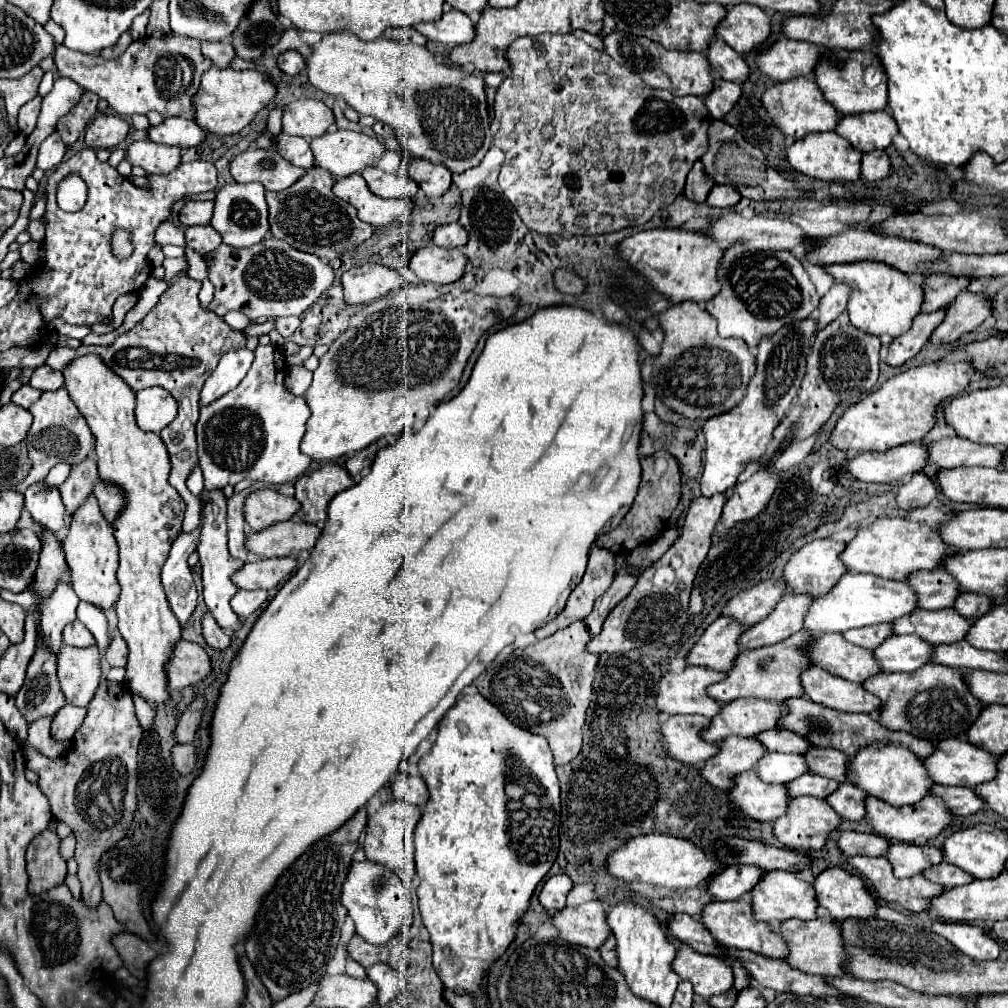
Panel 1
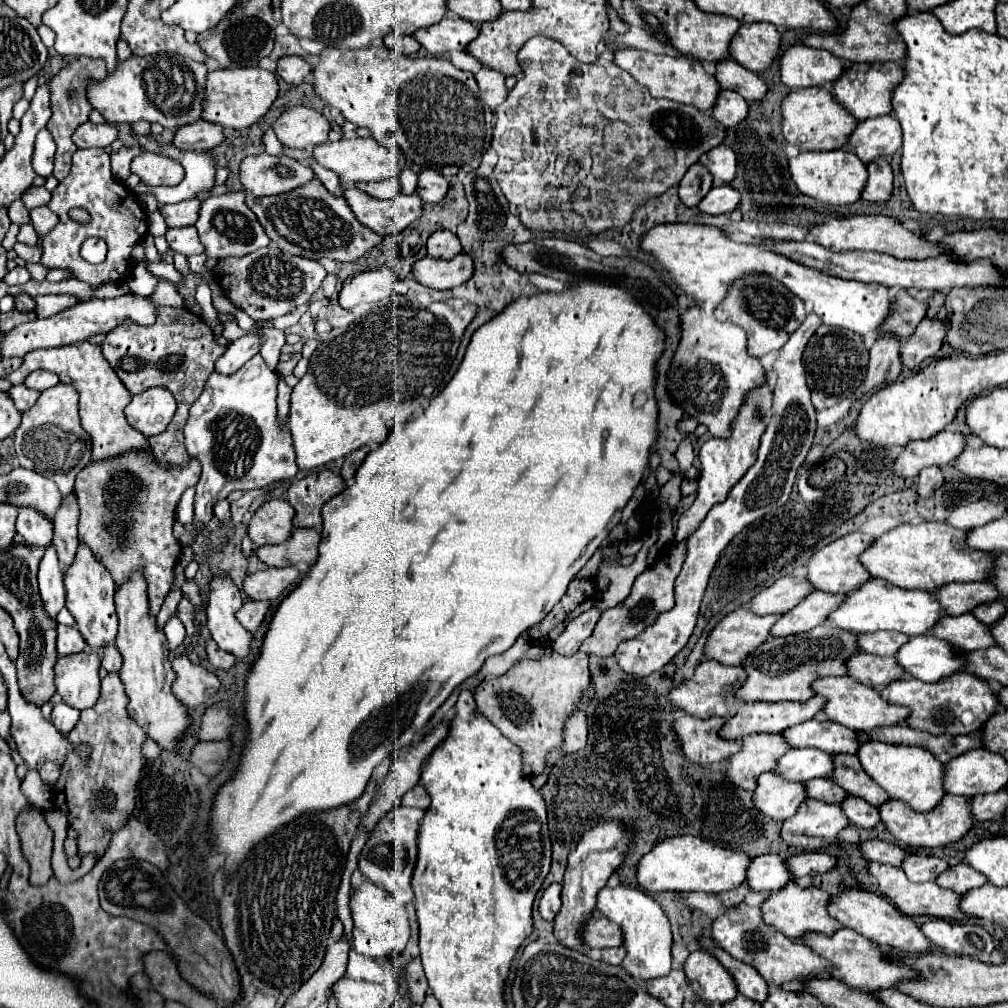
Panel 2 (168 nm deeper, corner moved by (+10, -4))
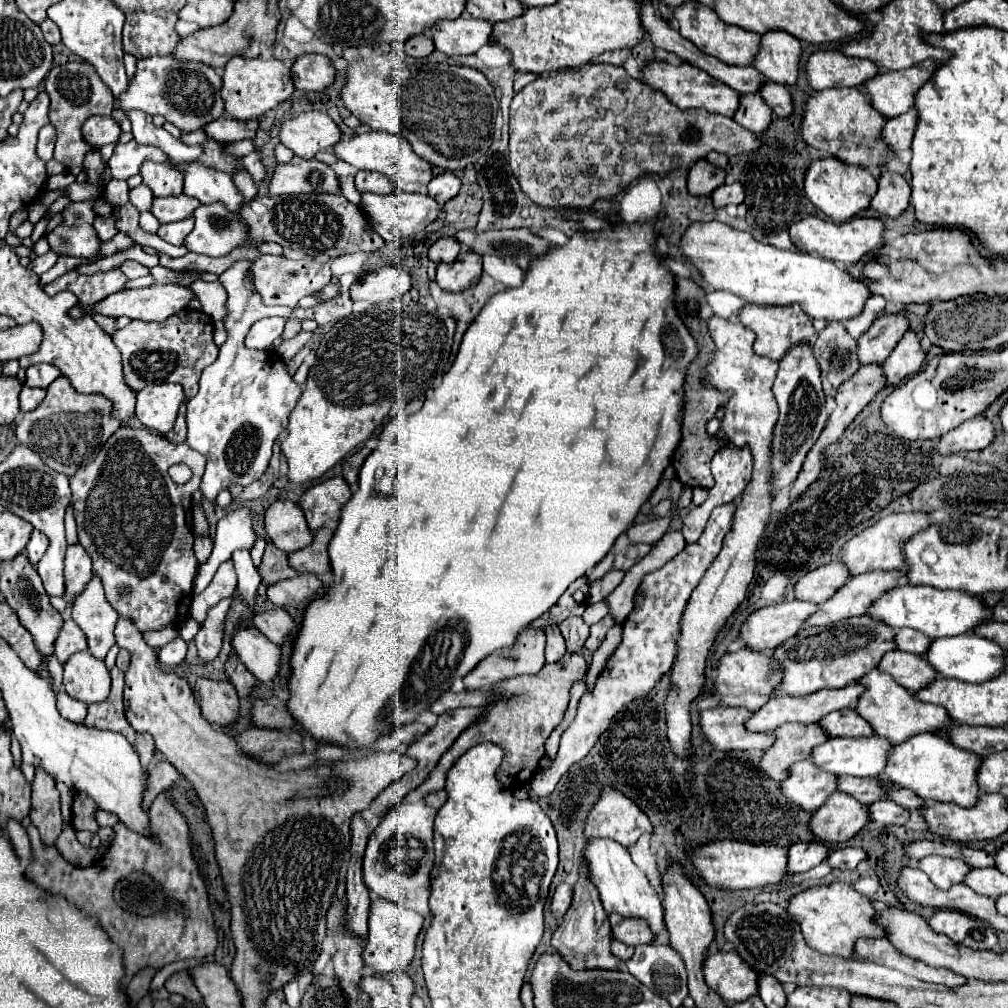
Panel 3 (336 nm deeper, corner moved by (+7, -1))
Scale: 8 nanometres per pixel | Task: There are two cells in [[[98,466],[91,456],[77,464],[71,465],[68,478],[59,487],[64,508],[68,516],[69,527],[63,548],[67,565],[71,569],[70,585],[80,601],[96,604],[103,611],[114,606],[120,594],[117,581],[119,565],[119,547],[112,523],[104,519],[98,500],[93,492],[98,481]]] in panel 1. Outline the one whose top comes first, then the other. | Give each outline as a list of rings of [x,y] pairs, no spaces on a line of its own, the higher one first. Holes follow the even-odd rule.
[[[87,455],[82,462],[71,465],[68,478],[59,487],[67,515],[73,514],[86,501],[98,479],[98,466],[91,456]]]
[[[93,491],[73,514],[69,514],[67,525],[69,529],[62,546],[71,569],[69,583],[80,601],[96,604],[105,611],[114,606],[120,594],[117,581],[119,547],[113,525],[104,519]]]

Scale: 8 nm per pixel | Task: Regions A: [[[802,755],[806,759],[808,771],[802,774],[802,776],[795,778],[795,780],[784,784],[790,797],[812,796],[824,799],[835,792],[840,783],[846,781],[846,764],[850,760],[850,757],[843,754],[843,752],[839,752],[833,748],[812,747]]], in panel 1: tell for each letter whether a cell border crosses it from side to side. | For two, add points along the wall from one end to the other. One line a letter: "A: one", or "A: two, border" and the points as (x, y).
A: two, border (808, 772), (831, 777), (839, 783)

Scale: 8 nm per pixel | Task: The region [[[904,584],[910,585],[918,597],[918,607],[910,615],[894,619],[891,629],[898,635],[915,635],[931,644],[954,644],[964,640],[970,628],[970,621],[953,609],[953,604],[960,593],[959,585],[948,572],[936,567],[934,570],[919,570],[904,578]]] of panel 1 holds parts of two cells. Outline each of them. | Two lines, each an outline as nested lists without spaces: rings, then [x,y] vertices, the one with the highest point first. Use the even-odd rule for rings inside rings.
[[[941,567],[912,572],[904,578],[904,584],[914,589],[918,608],[924,610],[951,608],[960,593],[957,582]]]
[[[953,607],[941,610],[914,609],[910,615],[894,619],[891,629],[898,635],[915,635],[931,644],[954,644],[964,640],[970,621]]]

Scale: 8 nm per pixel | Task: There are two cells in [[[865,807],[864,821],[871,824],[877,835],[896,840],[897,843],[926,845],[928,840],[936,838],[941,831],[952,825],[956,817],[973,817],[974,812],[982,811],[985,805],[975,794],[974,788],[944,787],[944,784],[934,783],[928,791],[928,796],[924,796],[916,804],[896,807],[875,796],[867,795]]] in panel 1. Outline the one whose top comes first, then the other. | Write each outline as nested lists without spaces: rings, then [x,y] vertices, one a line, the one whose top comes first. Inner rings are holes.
[[[934,783],[928,796],[942,800],[953,817],[973,817],[974,812],[982,811],[985,807],[974,788],[970,787],[944,787],[944,784]]]
[[[867,795],[865,807],[866,815],[864,816],[864,821],[871,824],[877,835],[884,836],[886,839],[896,840],[897,843],[926,845],[928,840],[936,838],[941,831],[952,825],[952,822],[956,820],[956,817],[949,813],[944,802],[939,798],[934,798],[934,796],[924,796],[916,804],[896,807],[879,800],[879,798],[875,798],[875,796]]]

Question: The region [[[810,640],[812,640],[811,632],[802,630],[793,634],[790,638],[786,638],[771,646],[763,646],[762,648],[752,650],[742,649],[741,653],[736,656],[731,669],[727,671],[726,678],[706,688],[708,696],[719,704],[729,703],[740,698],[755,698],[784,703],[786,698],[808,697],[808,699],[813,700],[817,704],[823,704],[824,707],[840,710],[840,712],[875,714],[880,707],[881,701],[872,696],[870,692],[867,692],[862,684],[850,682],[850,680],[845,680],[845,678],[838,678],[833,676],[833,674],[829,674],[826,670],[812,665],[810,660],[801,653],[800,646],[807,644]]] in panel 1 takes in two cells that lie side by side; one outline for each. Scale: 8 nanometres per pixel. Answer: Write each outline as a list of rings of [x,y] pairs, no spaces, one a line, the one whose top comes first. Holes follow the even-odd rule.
[[[799,631],[790,638],[771,646],[763,646],[752,650],[742,649],[735,658],[733,666],[727,671],[726,678],[706,688],[708,696],[719,704],[729,703],[740,698],[755,698],[784,703],[786,698],[804,697],[800,675],[810,665],[800,646],[812,640],[809,631]]]
[[[812,664],[801,672],[800,681],[804,697],[840,712],[875,714],[881,704],[862,684],[835,677]]]

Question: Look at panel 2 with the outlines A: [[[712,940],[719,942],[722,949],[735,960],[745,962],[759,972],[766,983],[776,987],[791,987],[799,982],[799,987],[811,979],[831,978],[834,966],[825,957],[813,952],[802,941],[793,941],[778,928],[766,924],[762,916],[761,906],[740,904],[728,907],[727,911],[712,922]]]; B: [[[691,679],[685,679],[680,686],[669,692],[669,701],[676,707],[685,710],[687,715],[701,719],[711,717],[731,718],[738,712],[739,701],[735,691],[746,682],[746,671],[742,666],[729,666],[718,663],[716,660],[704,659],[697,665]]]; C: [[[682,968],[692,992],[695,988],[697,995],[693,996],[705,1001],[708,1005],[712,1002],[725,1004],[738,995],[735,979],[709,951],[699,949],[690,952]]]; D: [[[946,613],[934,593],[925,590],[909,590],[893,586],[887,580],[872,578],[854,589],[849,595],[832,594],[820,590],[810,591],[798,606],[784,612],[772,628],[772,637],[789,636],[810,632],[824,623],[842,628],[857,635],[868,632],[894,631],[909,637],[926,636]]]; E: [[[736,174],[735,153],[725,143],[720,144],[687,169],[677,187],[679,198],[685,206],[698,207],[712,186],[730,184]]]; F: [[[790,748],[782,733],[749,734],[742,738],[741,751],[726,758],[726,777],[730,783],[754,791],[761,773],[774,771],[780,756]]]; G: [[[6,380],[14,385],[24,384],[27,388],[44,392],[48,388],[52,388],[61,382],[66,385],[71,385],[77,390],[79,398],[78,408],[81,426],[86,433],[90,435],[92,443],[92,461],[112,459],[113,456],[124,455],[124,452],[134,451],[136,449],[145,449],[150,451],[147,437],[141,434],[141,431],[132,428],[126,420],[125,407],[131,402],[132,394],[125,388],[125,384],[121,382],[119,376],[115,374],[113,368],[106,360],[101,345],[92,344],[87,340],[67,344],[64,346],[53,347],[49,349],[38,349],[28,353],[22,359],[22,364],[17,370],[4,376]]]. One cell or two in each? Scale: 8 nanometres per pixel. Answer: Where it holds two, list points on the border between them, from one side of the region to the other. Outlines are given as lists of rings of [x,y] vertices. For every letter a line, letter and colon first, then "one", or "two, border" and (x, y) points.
A: one
B: one
C: one
D: two, border (846, 595), (826, 618), (826, 622)
E: two, border (698, 163), (712, 175), (712, 182), (714, 184)
F: one
G: two, border (60, 381), (52, 371), (35, 369), (24, 379), (24, 383)

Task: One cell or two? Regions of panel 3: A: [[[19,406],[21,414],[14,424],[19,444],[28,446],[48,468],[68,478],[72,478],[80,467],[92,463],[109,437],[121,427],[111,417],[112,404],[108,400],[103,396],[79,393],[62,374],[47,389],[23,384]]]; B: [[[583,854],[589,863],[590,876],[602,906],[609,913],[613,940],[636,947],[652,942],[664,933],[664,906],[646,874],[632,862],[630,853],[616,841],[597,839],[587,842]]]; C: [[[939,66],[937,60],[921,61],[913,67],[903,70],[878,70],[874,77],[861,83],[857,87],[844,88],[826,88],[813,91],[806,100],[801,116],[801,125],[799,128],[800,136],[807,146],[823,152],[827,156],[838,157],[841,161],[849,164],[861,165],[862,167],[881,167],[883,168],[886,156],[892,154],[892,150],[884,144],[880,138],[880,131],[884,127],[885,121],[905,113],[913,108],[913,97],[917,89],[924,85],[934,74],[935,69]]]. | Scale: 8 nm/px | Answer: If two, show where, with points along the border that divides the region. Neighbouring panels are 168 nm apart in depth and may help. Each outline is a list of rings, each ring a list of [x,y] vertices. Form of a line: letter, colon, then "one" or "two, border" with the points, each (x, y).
A: two, border (47, 389), (37, 406), (21, 414)
B: two, border (609, 914), (611, 912), (618, 912), (623, 916), (642, 919), (655, 936)
C: two, border (858, 88), (869, 102), (887, 119)

